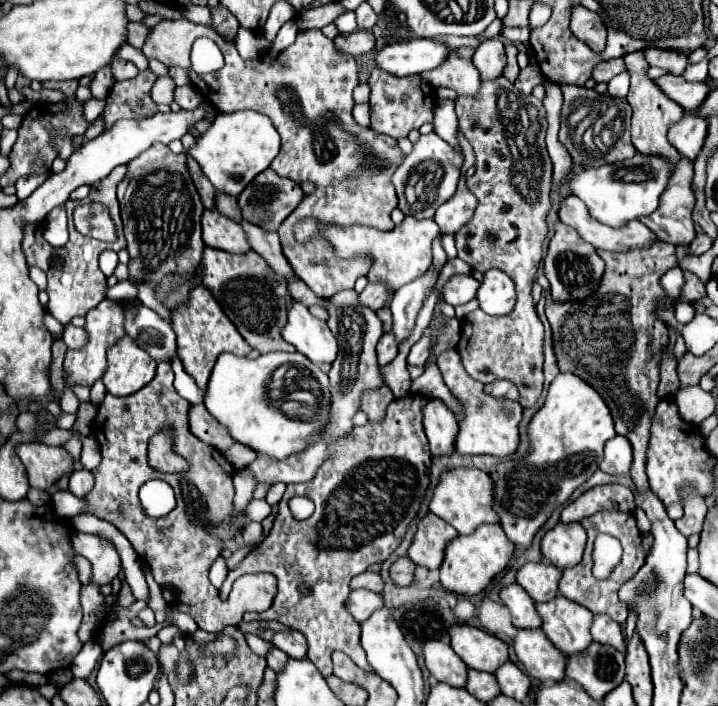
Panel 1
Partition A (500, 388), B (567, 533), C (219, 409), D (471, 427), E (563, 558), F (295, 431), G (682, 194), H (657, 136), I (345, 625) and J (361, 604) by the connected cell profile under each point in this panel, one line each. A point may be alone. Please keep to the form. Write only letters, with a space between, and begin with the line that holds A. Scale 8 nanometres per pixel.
A
B E
C F
D
G
H
I
J

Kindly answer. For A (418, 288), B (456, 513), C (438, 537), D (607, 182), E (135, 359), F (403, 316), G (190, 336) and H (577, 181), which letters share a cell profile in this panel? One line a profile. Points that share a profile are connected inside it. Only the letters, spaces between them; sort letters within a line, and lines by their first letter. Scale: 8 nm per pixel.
A F
B
C
D H
E
G

